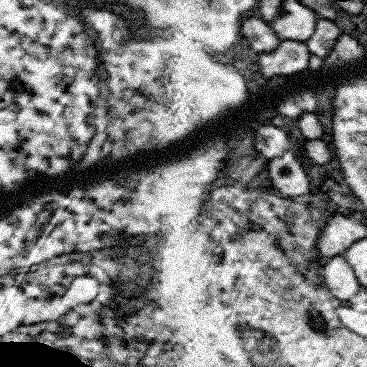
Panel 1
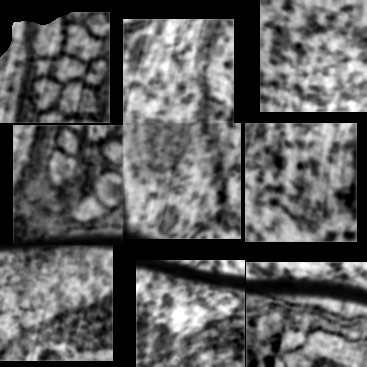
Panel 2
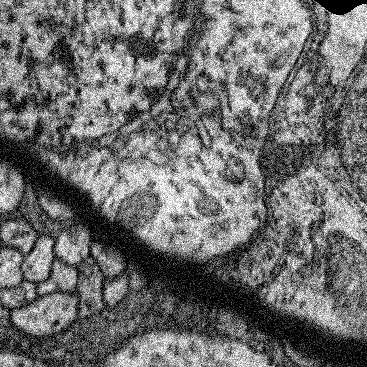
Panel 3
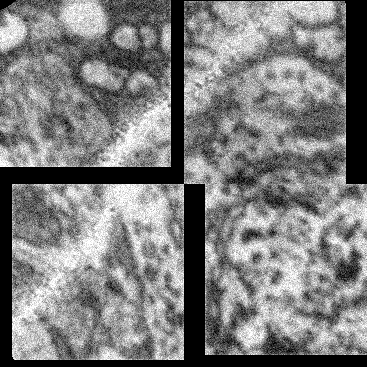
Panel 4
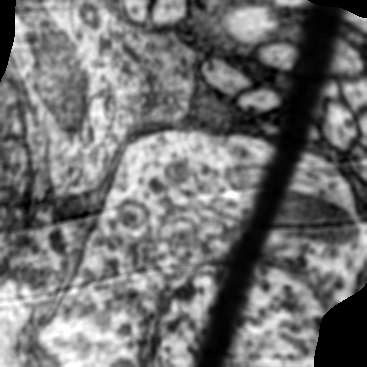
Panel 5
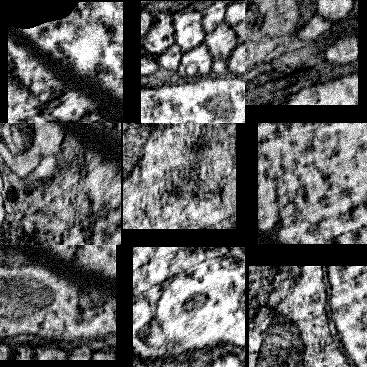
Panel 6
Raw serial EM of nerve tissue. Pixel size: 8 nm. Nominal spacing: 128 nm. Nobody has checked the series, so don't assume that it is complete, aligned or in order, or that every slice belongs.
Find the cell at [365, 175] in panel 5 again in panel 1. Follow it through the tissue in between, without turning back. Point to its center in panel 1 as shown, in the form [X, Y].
[260, 36]

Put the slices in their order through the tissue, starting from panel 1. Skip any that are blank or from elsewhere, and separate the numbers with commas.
1, 3, 5, 4, 2, 6

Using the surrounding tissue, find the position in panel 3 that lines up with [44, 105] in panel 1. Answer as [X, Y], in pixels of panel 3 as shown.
[78, 67]

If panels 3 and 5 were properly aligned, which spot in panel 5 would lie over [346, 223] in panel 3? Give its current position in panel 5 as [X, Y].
[54, 118]

